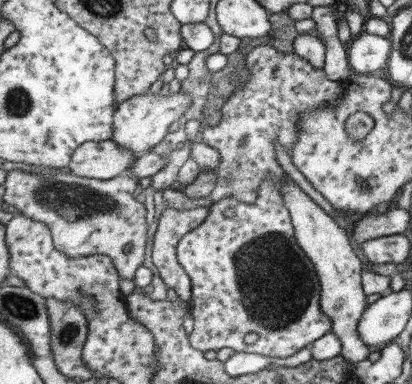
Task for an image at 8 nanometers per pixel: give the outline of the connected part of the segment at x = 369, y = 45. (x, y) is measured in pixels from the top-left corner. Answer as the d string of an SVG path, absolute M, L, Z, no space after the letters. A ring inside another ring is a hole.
M359 34L348 45L349 66L359 74L374 74L385 71L392 48L388 37Z

